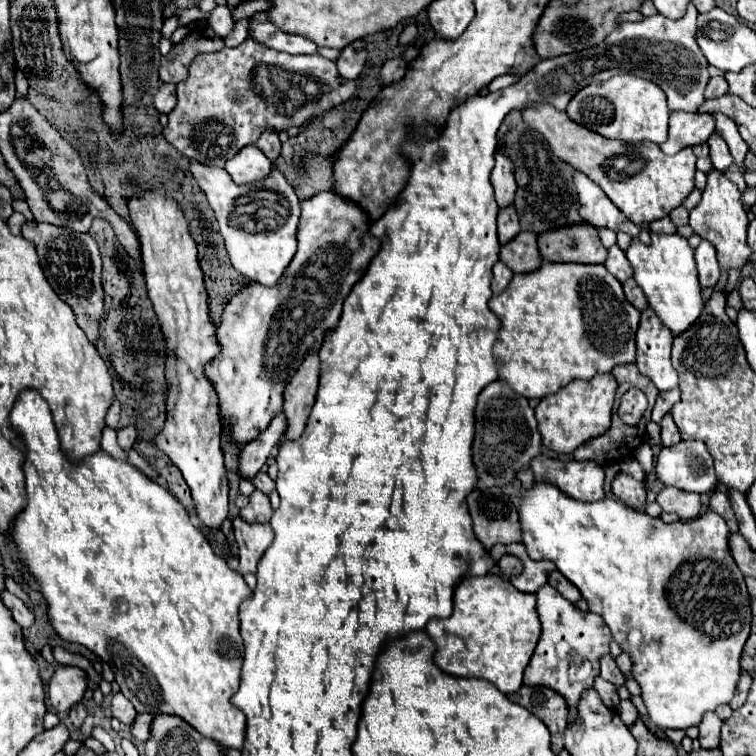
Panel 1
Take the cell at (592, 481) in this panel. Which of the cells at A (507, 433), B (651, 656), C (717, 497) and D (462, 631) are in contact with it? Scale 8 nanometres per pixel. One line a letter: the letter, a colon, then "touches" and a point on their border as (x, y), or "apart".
A: touches (534, 458)
B: touches (567, 494)
C: apart
D: apart

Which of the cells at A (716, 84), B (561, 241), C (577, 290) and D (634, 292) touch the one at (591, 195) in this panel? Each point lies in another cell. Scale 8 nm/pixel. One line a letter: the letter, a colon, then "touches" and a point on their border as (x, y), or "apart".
A: apart
B: touches (589, 224)
C: apart
D: apart

